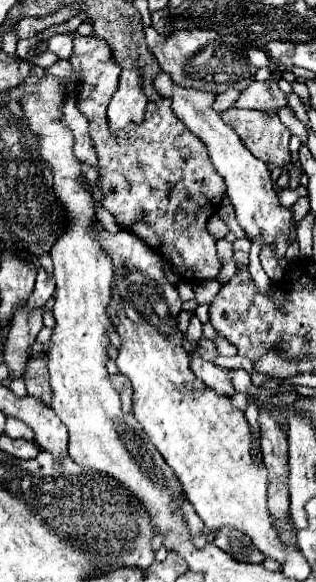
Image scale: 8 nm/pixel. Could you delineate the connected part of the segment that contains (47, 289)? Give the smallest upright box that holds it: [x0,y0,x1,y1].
[27,268,55,310]

